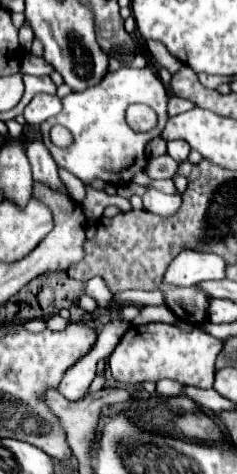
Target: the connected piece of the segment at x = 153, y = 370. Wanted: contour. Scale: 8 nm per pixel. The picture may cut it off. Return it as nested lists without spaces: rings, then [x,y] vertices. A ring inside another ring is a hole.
[[[149,323],[131,327],[109,355],[109,371],[113,379],[121,385],[141,385],[145,381],[157,383],[159,379],[175,379],[183,385],[193,385],[201,389],[213,387],[215,359],[221,351],[221,339],[211,337],[201,329],[181,331],[177,325]]]

